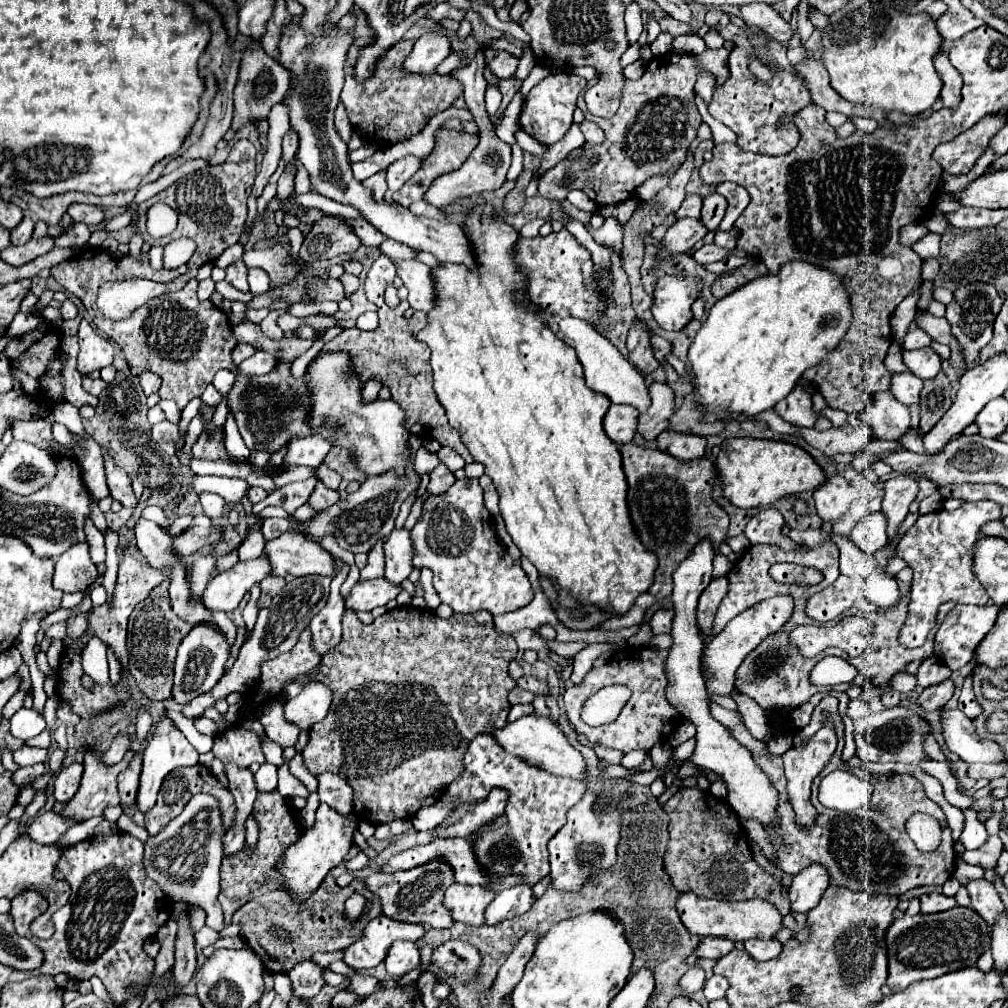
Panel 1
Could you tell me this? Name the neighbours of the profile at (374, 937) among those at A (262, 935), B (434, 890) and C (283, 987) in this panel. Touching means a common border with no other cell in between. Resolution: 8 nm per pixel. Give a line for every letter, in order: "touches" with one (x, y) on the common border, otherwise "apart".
A: touches (362, 932)
B: touches (402, 921)
C: apart

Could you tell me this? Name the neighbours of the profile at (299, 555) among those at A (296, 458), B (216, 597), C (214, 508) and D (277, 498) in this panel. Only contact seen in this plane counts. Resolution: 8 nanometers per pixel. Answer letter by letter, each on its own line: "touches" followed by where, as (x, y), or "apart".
A: apart
B: touches (268, 563)
C: apart
D: apart

